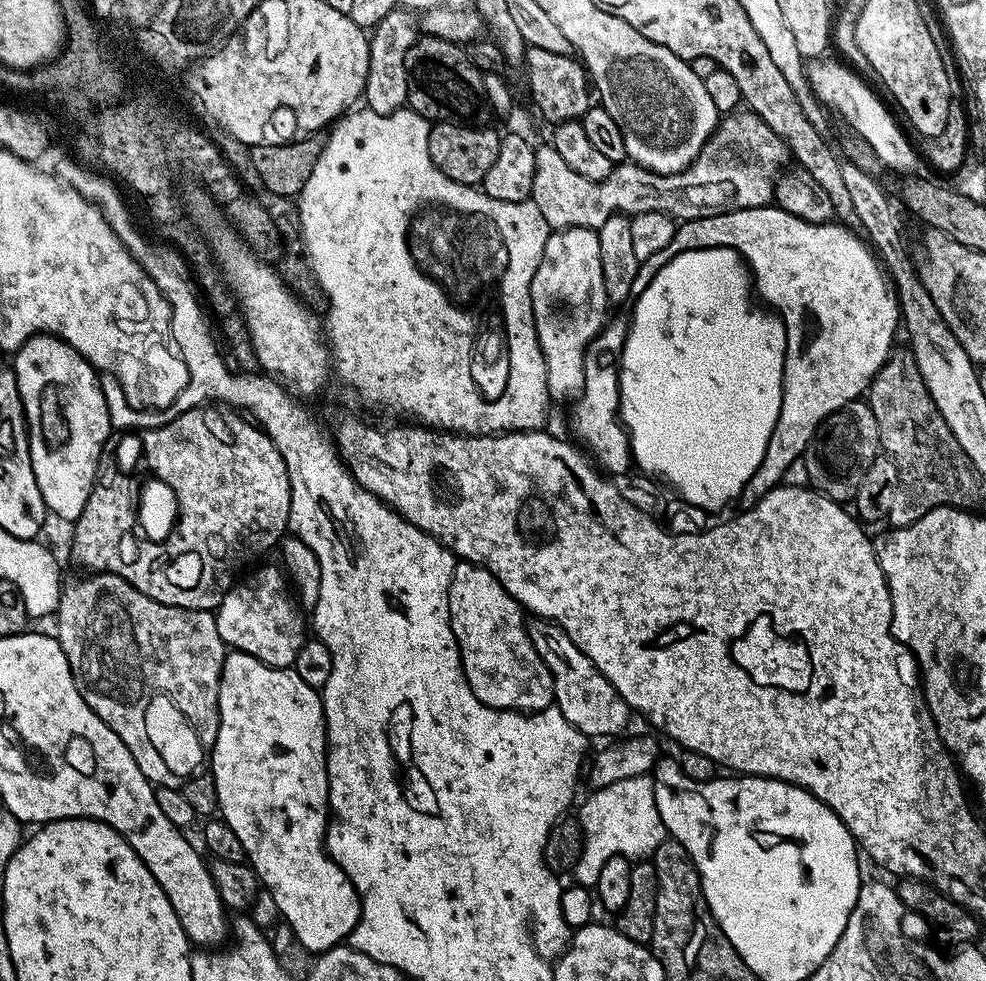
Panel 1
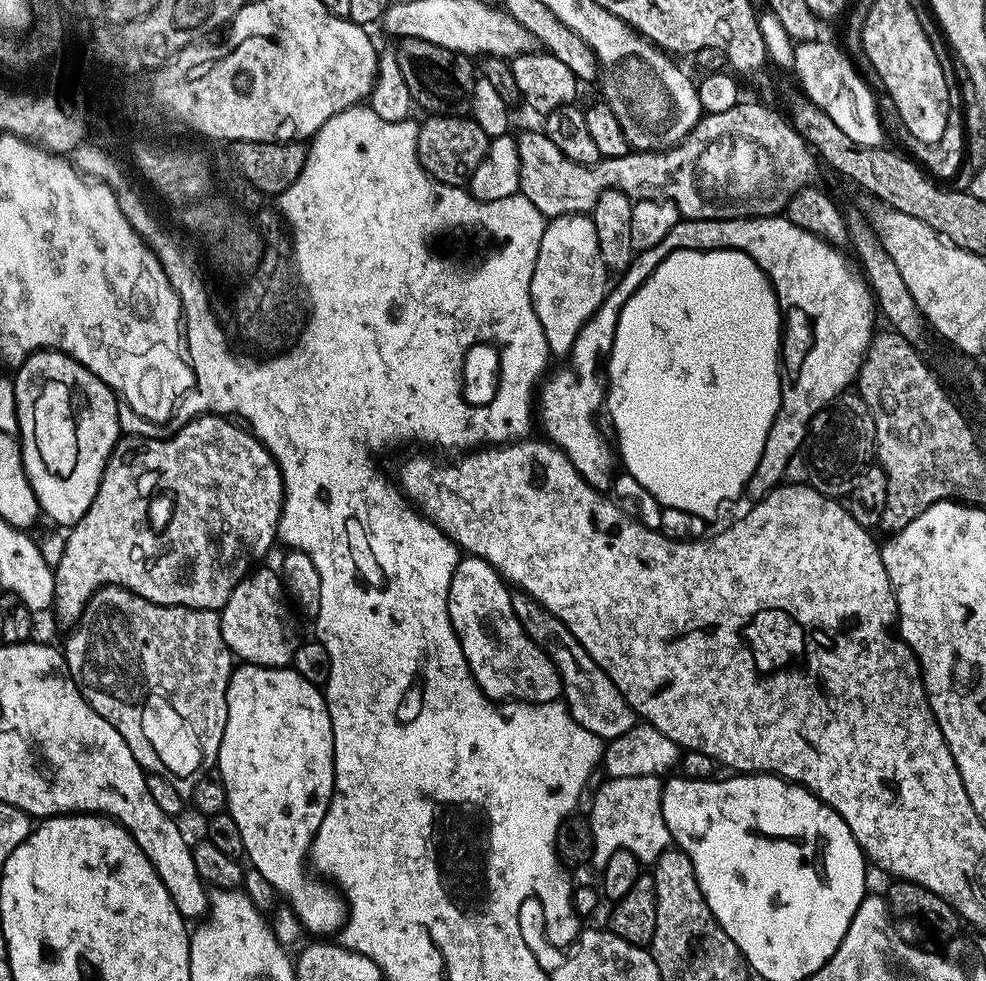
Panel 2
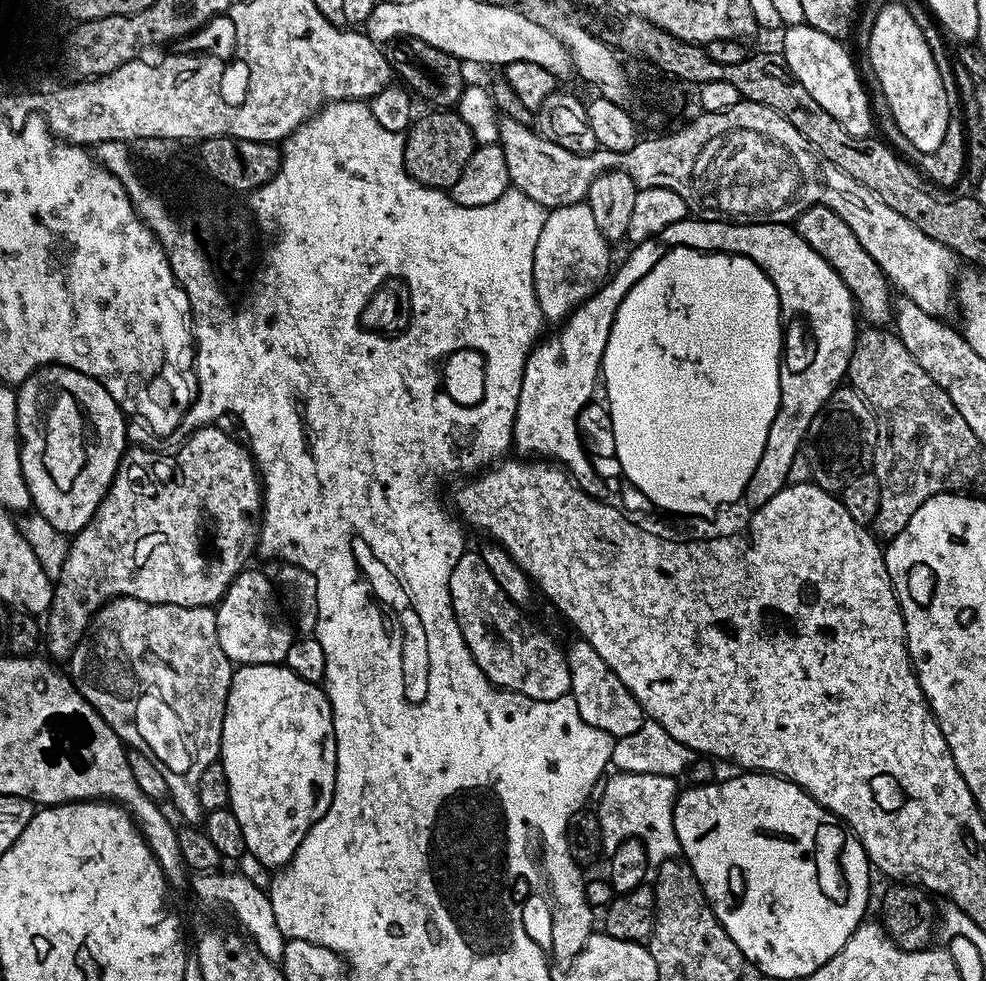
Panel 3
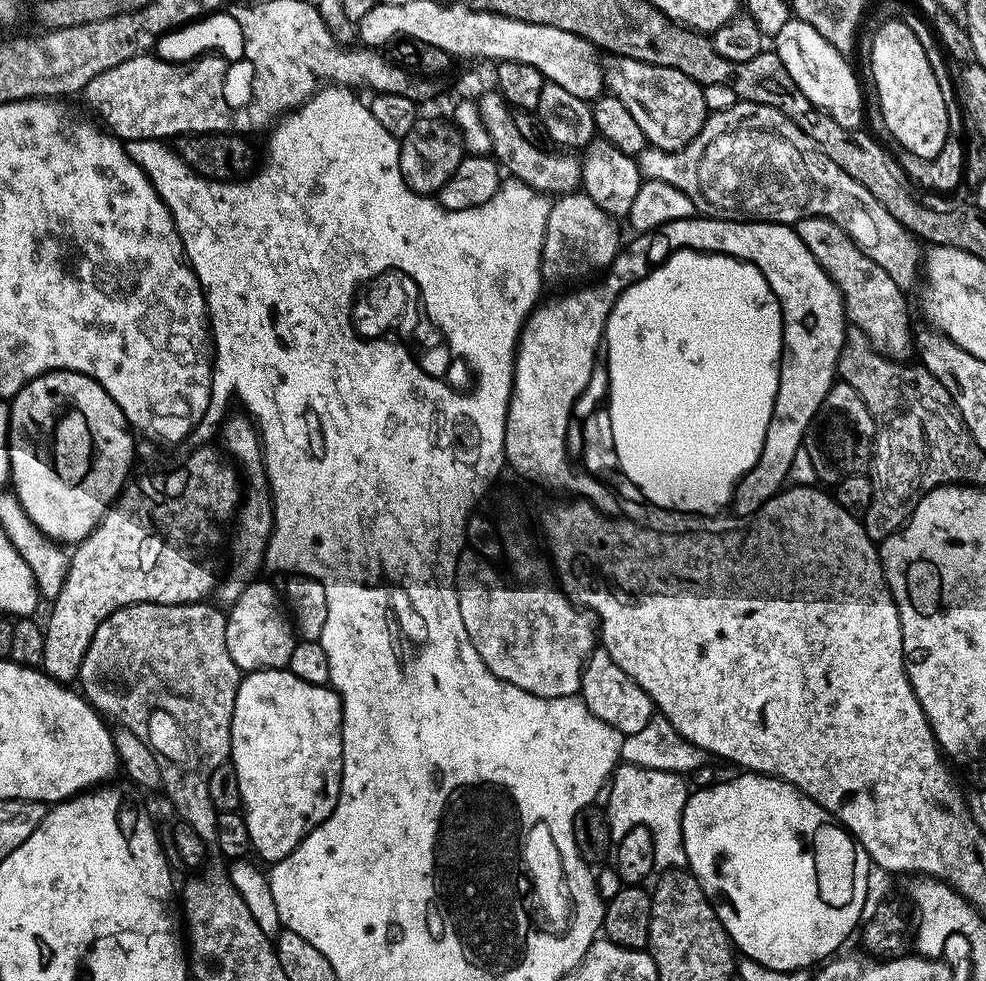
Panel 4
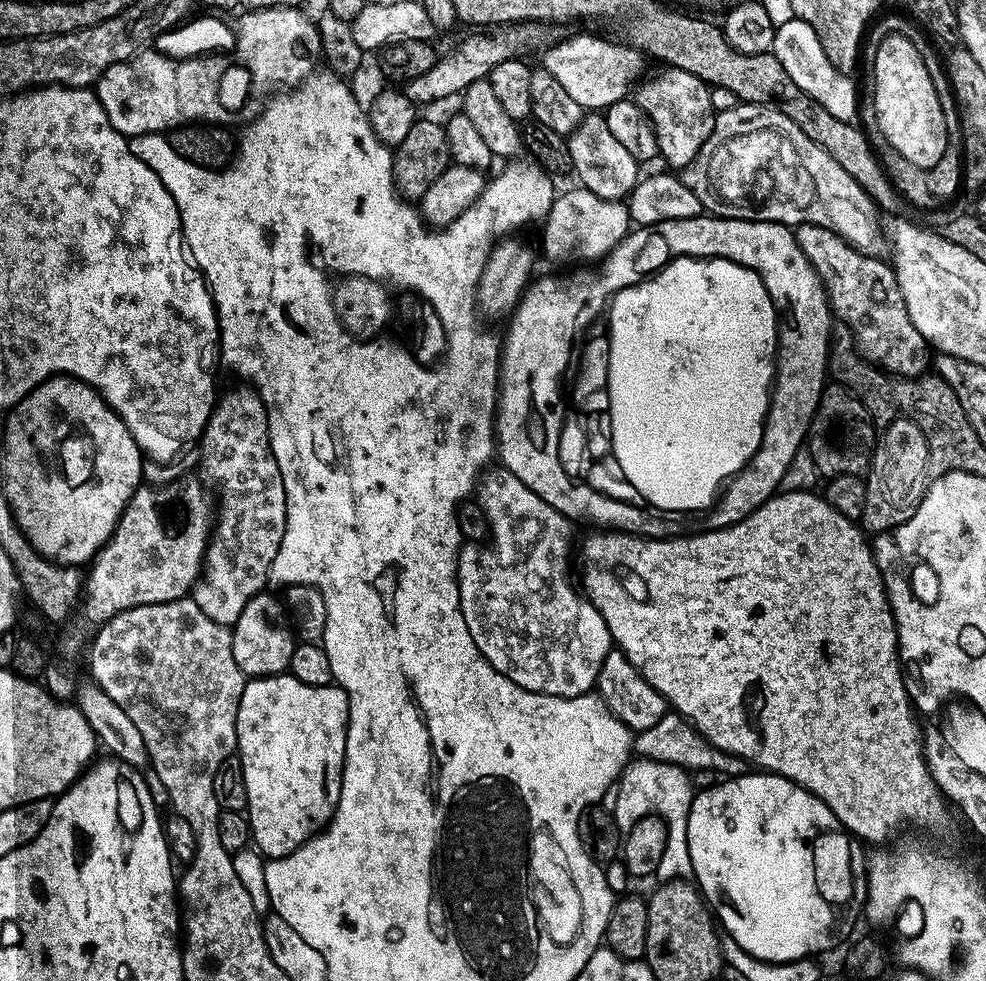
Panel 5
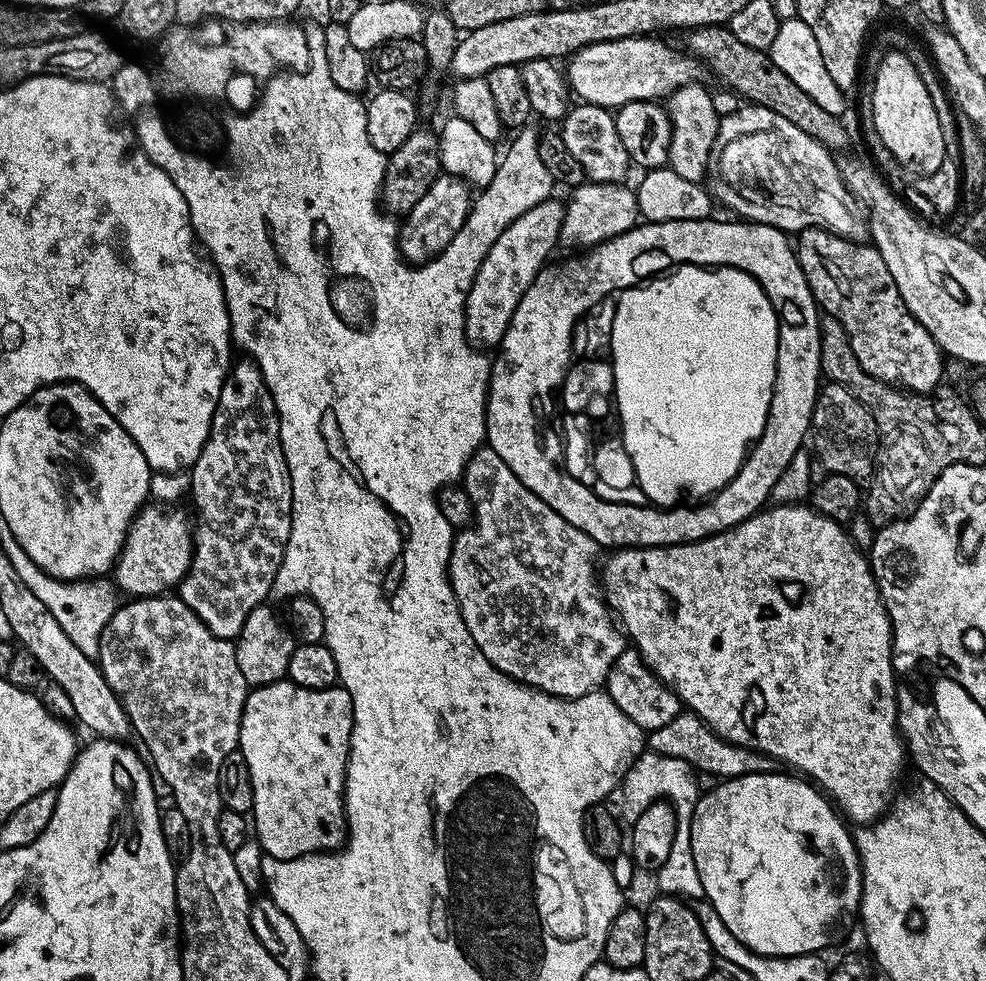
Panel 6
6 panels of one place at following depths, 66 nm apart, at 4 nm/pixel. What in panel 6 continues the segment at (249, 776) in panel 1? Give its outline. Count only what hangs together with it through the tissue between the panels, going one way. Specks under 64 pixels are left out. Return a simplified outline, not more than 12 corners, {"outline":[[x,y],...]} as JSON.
{"outline":[[249,691],[238,751],[275,860],[346,840],[352,699]]}

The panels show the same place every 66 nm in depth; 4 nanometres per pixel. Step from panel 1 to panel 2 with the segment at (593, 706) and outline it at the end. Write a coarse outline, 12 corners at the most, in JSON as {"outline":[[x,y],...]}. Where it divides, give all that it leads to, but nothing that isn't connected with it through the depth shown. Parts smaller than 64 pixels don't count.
{"outline":[[512,592],[526,634],[554,662],[568,713],[607,742],[638,717],[550,610]]}

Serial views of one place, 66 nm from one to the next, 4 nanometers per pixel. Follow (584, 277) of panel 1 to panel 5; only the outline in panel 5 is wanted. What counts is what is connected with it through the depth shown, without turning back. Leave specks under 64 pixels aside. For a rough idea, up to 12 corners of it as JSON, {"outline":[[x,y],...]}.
{"outline":[[573,186],[542,221],[556,264],[592,266],[630,231],[627,203]]}

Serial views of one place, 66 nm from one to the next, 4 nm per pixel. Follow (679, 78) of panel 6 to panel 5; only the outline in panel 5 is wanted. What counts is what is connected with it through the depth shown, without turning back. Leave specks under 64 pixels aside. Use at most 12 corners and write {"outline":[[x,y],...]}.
{"outline":[[560,38],[542,66],[585,110],[607,110],[645,75],[644,53]]}

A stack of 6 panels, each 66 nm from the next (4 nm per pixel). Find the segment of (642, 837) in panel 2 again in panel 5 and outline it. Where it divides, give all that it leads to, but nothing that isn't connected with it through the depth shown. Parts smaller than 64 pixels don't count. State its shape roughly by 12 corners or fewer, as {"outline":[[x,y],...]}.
{"outline":[[633,759],[614,788],[619,829],[660,816],[655,879],[691,873],[685,769]]}

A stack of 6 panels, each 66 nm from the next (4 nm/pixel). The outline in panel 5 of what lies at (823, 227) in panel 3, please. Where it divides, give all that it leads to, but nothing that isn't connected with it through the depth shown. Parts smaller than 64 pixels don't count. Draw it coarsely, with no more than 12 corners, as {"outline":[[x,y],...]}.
{"outline":[[822,226],[802,254],[861,356],[925,375],[930,345],[895,271]]}

